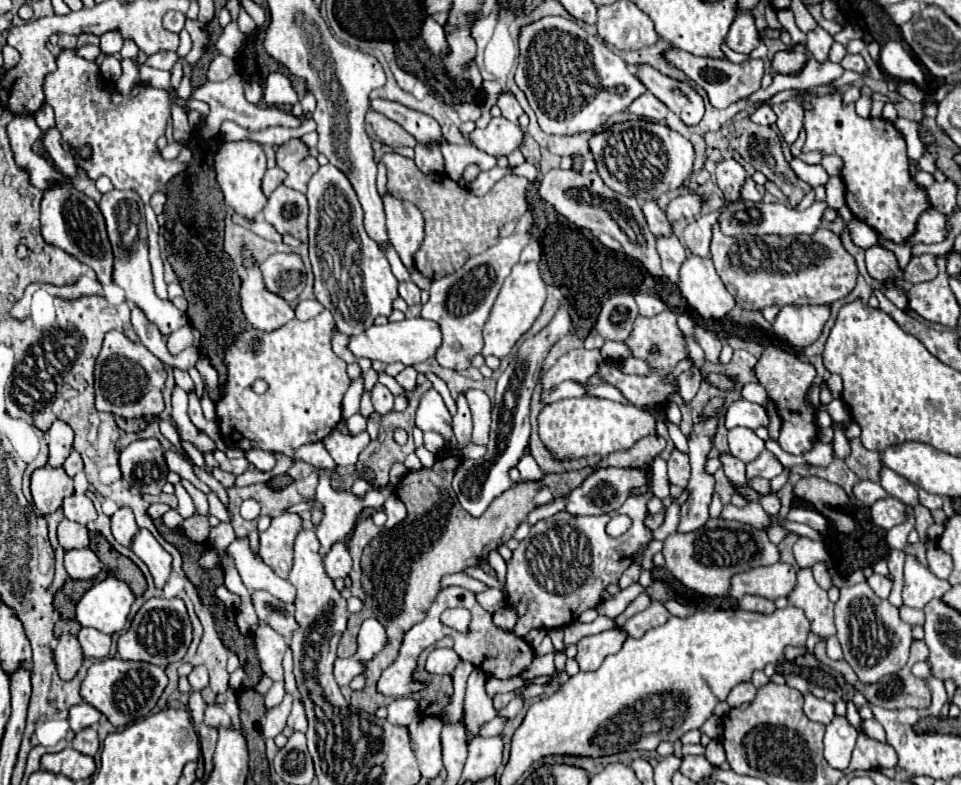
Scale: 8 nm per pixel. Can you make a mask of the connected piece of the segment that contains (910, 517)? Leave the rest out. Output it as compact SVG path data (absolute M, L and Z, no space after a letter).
M911 506L905 508L905 522L899 524L899 526L893 526L891 530L886 533L886 543L890 550L903 550L907 546L907 536L909 532L915 528L915 512Z

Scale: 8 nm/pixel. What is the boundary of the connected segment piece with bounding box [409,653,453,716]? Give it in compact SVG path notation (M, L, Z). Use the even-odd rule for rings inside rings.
M425 653L420 654L417 662L415 678L426 683L424 690L409 695L419 706L421 716L439 716L441 710L449 703L453 694L453 682L449 675L431 675L424 668L427 659Z

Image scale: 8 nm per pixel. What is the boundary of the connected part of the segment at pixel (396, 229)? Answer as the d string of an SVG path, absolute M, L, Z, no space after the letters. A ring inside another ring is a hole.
M389 192L381 194L381 200L385 204L385 216L387 216L387 232L393 248L397 250L401 262L411 272L413 282L421 290L429 290L431 280L423 278L419 272L413 270L413 256L423 240L423 216L415 204L397 200Z

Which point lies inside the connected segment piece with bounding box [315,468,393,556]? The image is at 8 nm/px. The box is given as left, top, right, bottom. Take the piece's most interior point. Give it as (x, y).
(341, 509)

